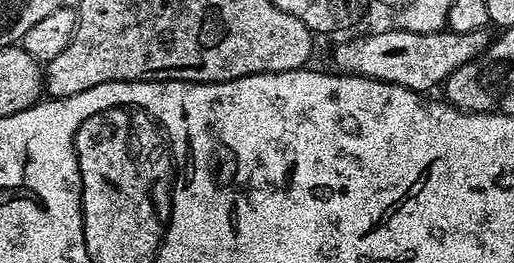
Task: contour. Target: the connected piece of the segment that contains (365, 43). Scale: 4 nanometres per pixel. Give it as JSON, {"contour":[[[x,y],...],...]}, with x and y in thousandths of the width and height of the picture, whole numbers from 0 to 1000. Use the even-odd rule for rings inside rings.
{"contour":[[[776,106],[739,114],[687,160],[669,160],[646,205],[646,236],[665,281],[695,281],[706,297],[726,297],[737,312],[757,312],[788,327],[800,342],[833,350],[839,327],[854,331],[899,243],[934,217],[949,183],[949,114],[895,122],[885,129],[870,106],[854,129],[823,129]]]}

